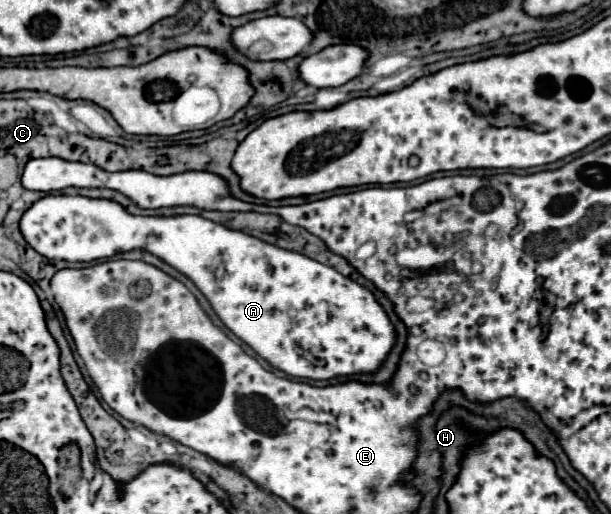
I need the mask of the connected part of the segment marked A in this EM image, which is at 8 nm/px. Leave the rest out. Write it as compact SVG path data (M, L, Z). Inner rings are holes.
M44 196L34 202L20 220L20 230L44 258L90 262L110 258L134 248L148 250L178 272L186 274L206 296L218 318L227 328L276 370L294 378L330 380L336 376L374 374L396 344L396 328L374 294L358 282L342 276L334 268L314 262L304 254L278 250L268 242L258 242L248 234L238 234L222 224L202 216L132 216L110 200L92 200L84 196Z

